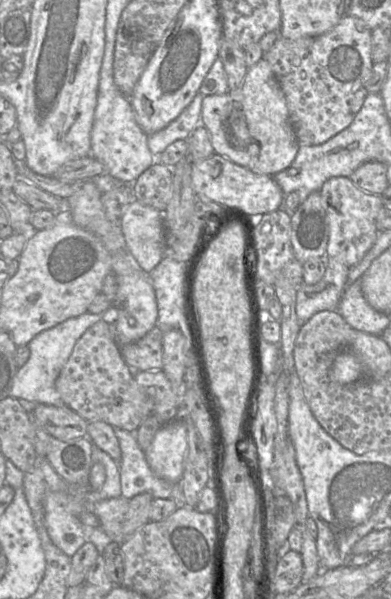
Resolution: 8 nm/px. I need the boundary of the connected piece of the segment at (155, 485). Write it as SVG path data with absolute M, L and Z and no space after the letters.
M114 428L114 431L121 449L119 471L122 496L130 500L136 495L149 493L154 499L179 498L180 483L172 484L155 475L146 461L144 451L140 448L135 434L120 428Z

